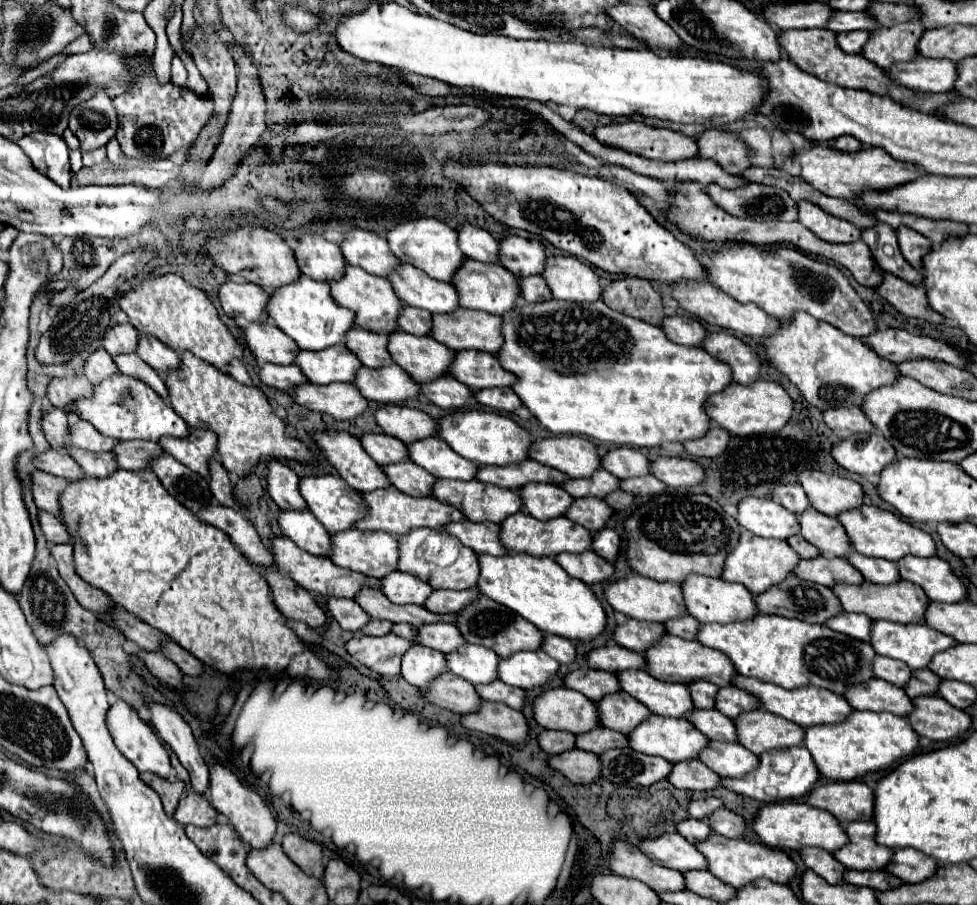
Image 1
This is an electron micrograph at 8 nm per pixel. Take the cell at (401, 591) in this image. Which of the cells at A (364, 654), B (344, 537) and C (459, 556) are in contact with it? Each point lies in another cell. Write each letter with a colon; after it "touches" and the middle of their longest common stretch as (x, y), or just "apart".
A: apart
B: touches (388, 574)
C: touches (416, 577)

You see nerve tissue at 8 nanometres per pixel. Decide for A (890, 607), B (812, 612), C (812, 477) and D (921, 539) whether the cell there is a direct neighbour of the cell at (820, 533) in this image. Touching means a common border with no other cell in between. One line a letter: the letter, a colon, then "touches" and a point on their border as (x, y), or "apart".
A: apart
B: apart
C: touches (822, 512)
D: touches (845, 532)

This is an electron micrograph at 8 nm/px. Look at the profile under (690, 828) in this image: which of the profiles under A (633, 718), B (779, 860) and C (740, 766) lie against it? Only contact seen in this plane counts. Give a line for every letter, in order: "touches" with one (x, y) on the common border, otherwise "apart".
A: apart
B: touches (704, 838)
C: apart

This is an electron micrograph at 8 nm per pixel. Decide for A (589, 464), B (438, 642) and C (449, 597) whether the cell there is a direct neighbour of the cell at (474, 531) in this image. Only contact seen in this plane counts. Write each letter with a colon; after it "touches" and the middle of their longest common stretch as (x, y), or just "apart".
A: apart
B: apart
C: apart

